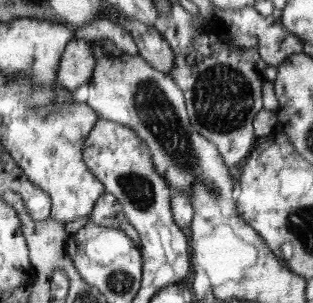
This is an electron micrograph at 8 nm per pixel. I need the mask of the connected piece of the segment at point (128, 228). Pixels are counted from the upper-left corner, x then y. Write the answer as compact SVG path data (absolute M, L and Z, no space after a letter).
M105 192L101 197L98 197L89 220L96 225L124 230L136 242L136 246L141 248L139 233L134 229L134 226L130 225L124 216L124 210L120 207L118 199L111 193Z

